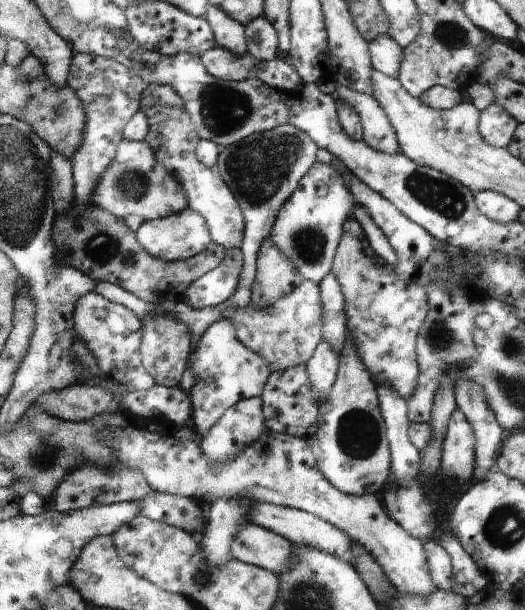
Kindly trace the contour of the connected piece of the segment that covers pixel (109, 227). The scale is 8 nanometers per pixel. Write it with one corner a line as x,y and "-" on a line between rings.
74,202
69,209
57,213
52,227
52,239
59,253
63,253
66,265
88,275
94,282
109,282
121,286
142,300
155,303
169,299
179,301
185,295
185,289
195,279
215,269
224,261
224,255
228,254
226,248
212,242
192,258
167,265
163,259
145,251
136,238
136,232
129,229
124,219
117,219
117,216
93,203

